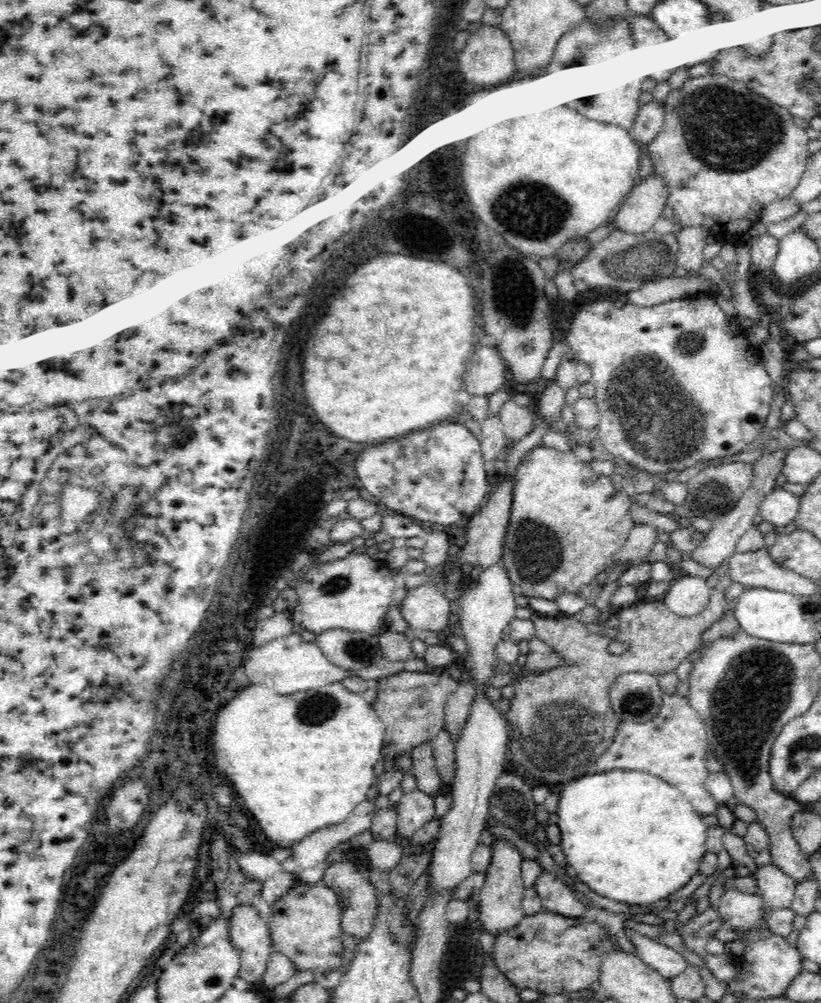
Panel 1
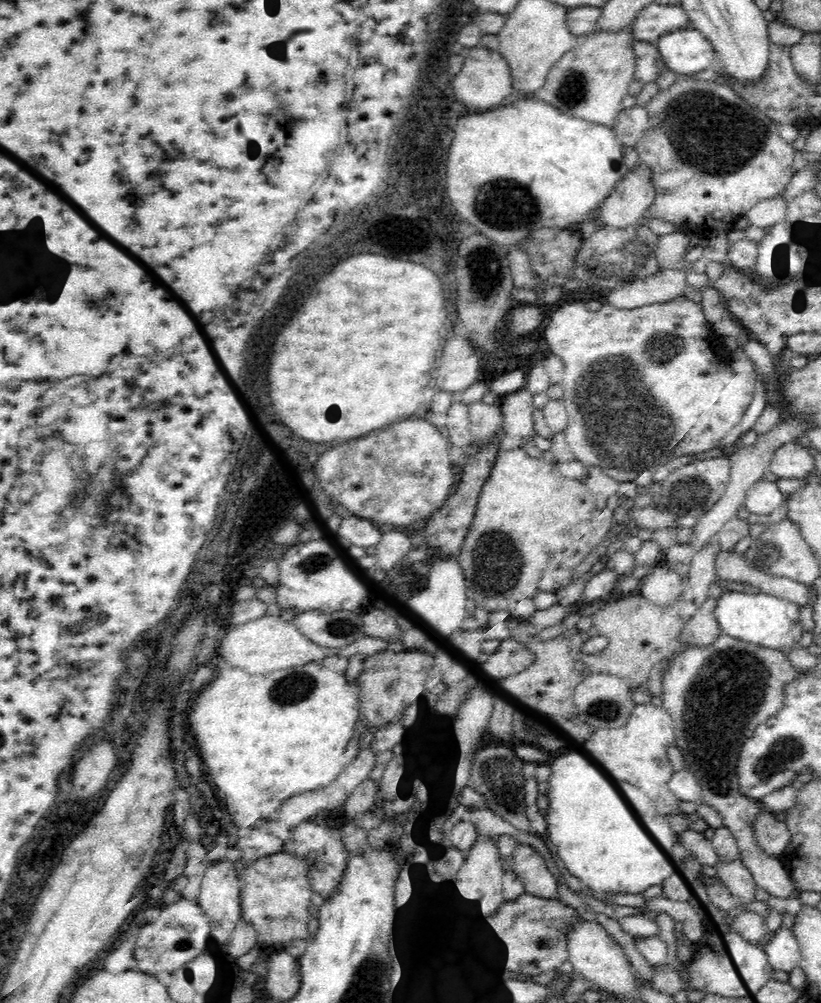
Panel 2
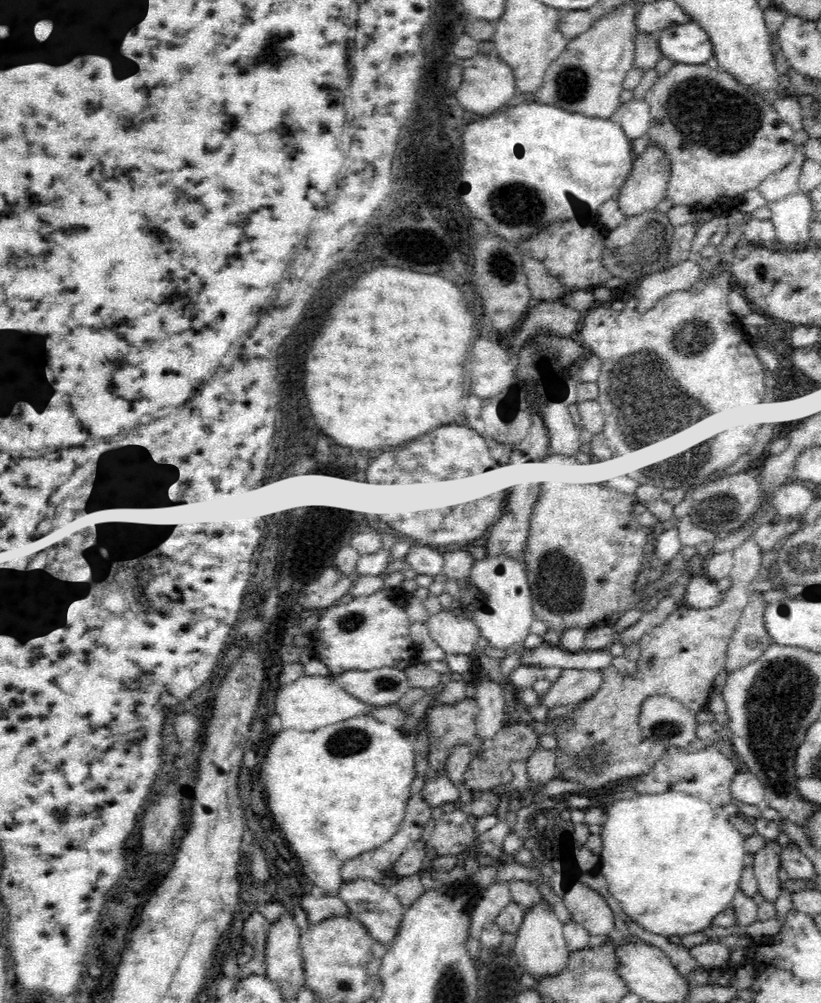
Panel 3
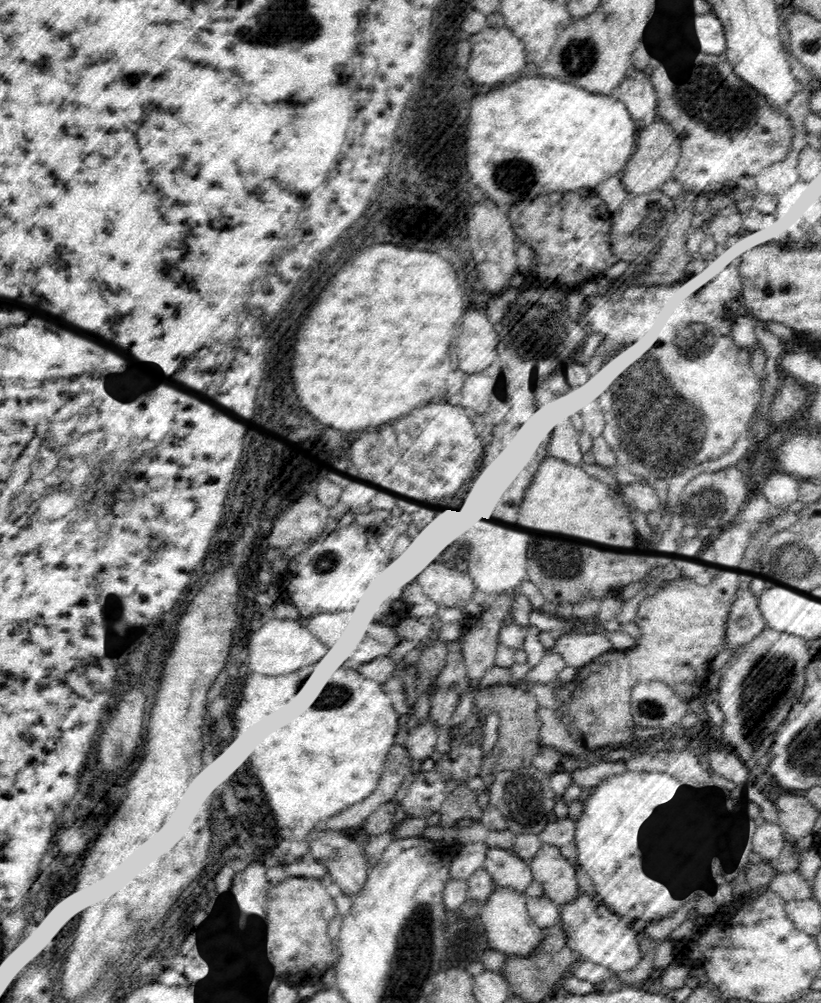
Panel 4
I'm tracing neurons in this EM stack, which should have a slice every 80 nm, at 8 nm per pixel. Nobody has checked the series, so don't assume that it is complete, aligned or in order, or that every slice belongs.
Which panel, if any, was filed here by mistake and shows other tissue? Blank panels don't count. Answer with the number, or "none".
none

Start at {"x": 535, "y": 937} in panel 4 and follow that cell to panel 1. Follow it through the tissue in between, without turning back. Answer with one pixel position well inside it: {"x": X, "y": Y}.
{"x": 501, "y": 900}

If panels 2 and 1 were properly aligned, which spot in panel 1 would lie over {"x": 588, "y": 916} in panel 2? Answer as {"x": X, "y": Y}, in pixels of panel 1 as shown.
{"x": 611, "y": 933}

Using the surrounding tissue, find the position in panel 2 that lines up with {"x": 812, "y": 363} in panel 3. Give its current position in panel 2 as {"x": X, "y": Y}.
{"x": 801, "y": 374}

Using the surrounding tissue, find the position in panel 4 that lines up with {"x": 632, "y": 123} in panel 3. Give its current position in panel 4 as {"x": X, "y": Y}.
{"x": 634, "y": 106}

